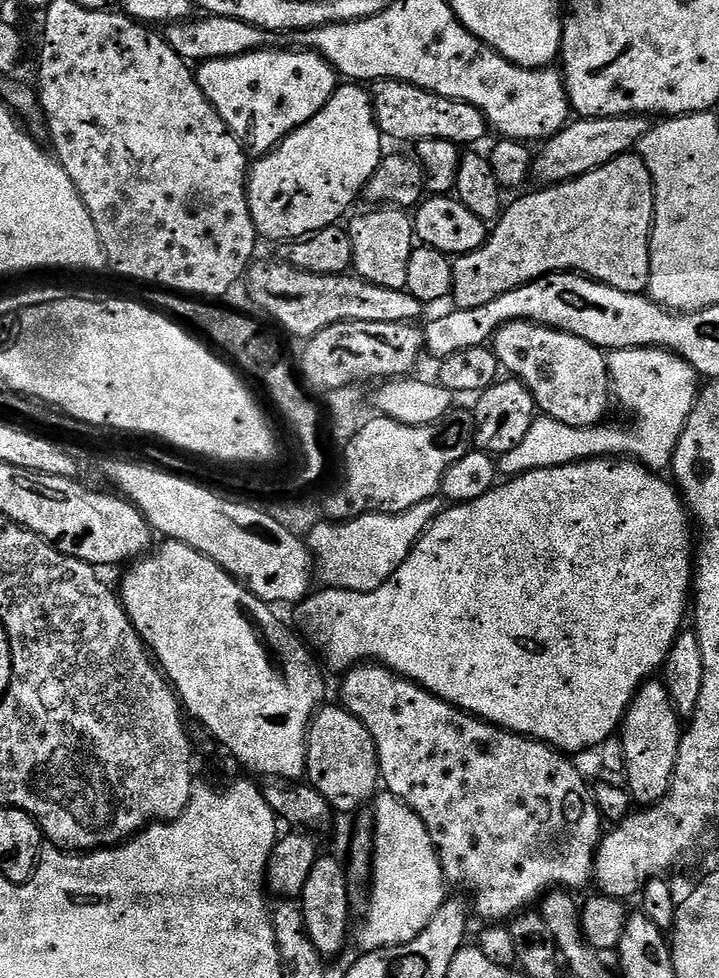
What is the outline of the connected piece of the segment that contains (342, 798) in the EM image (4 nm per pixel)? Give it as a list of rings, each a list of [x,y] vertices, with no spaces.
[[[321,707],[317,711],[308,729],[306,780],[318,790],[318,794],[322,794],[322,798],[326,798],[326,802],[330,802],[333,813],[356,814],[367,805],[364,803],[368,799],[371,801],[377,795],[381,783],[376,743],[370,730],[366,730],[366,726],[362,726],[358,717],[350,714],[347,708],[328,707]]]

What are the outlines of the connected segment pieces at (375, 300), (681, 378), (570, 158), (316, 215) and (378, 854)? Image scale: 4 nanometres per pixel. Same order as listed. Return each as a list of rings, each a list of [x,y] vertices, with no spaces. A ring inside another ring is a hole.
[[[264,260],[253,263],[246,273],[246,285],[252,300],[264,312],[269,312],[292,336],[307,338],[342,322],[402,322],[419,321],[426,311],[407,290],[386,290],[386,286],[374,286],[355,274],[343,276],[319,276],[303,272],[293,264],[271,264]]]
[[[618,348],[608,356],[608,374],[618,404],[637,416],[632,429],[615,428],[609,422],[594,428],[565,428],[562,422],[540,414],[526,438],[499,457],[499,471],[511,478],[521,472],[578,464],[581,460],[620,457],[631,458],[657,474],[671,469],[672,455],[696,404],[696,371],[682,357],[663,348]]]
[[[611,116],[610,118],[576,118],[573,119],[571,122],[565,124],[564,129],[562,129],[561,132],[558,134],[554,134],[546,141],[543,141],[539,145],[538,151],[535,153],[534,159],[532,161],[532,171],[534,173],[535,179],[540,179],[539,182],[541,185],[544,186],[551,186],[554,184],[565,184],[566,182],[570,182],[574,178],[578,178],[582,174],[590,174],[594,170],[598,170],[602,166],[606,166],[610,161],[612,161],[614,158],[618,158],[619,156],[626,156],[629,155],[635,149],[636,143],[641,140],[642,137],[644,137],[650,127],[650,120],[649,117],[646,116]]]
[[[356,82],[341,83],[330,102],[326,102],[326,106],[322,106],[322,110],[318,110],[310,122],[298,126],[273,152],[267,152],[251,165],[248,173],[248,205],[257,233],[263,239],[265,236],[268,240],[295,242],[324,228],[339,225],[349,215],[348,207],[356,199],[361,199],[364,187],[368,185],[374,170],[378,170],[382,159],[382,133],[376,124],[374,96],[364,88],[367,87]]]
[[[387,790],[379,793],[375,804],[376,833],[374,834],[374,854],[372,855],[372,883],[370,895],[366,900],[368,920],[362,921],[360,929],[357,932],[355,929],[354,932],[354,940],[356,936],[356,944],[364,952],[373,952],[375,948],[393,948],[418,938],[418,934],[422,934],[422,930],[426,930],[426,926],[430,926],[434,914],[438,914],[438,910],[446,899],[446,893],[444,893],[446,881],[440,865],[440,855],[436,853],[436,847],[422,818],[418,818],[418,814],[414,814],[414,810],[410,810]]]

